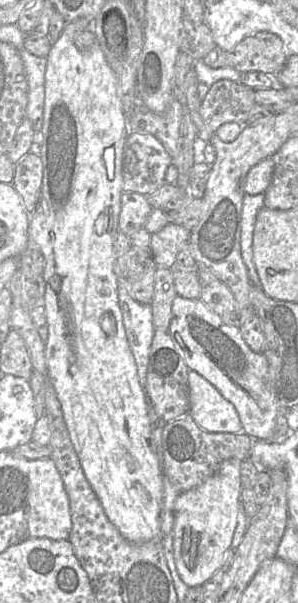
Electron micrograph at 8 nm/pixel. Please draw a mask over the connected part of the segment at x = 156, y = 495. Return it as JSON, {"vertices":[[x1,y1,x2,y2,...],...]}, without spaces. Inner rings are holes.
{"vertices":[[66,22,60,38,53,43,48,54,45,72,45,103,42,125,42,142,40,144,40,157,43,164,43,178,38,205,30,214,28,241,40,248,45,258,43,279,45,282,45,293,43,296,46,325,48,327,48,338,45,342,45,359,47,364,48,379,51,382,60,401,64,421,74,449,80,460,85,477,96,493,109,521,118,529,120,534,134,544,159,540,162,537,160,512,163,499,162,462,153,449,150,421,146,405,146,393,141,386,137,366,130,349,123,324,123,316,118,298,118,280,114,271,116,253,114,242,119,233,119,215,121,211,121,195,123,193,122,163,128,130,128,120,123,112,121,101,117,94,117,78,109,66,104,53,97,42,84,52,75,46,75,37,82,31,88,29,88,25,79,22],[104,314,110,314,116,324,113,335,107,334,102,326,101,320]]}

